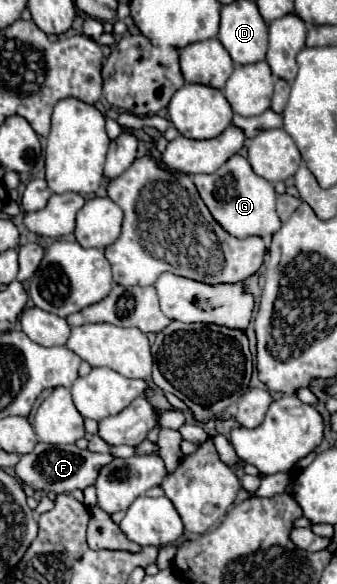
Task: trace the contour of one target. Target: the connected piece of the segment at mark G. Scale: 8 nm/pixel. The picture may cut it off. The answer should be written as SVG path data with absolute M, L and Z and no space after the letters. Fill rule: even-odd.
M234 154L228 162L224 162L216 172L212 174L194 174L192 176L204 204L210 208L214 220L226 228L232 236L246 238L246 236L262 236L270 238L282 222L276 214L276 192L274 186L268 180L262 180L254 170L250 168L250 162Z

